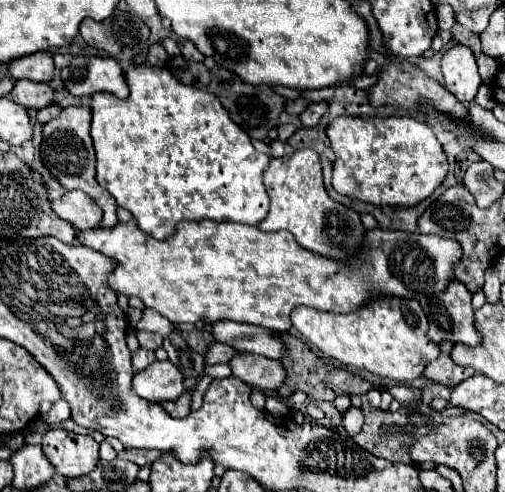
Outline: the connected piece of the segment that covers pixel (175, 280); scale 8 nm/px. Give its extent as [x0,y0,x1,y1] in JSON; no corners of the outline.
[76,219,460,333]

